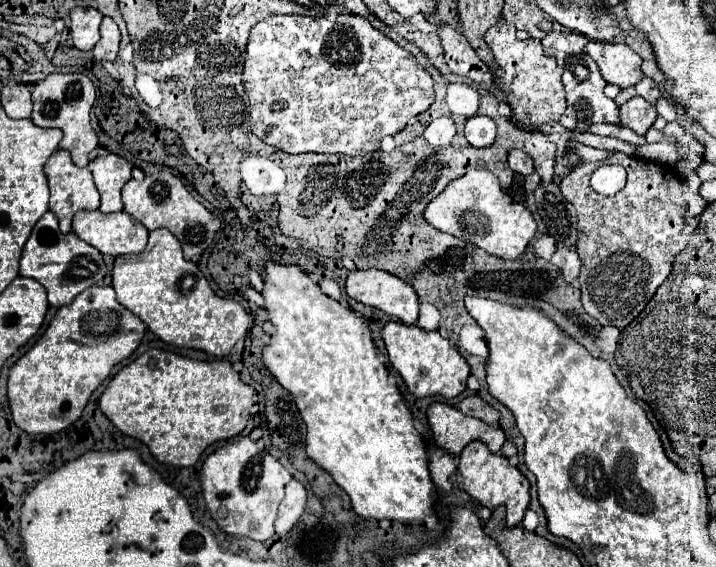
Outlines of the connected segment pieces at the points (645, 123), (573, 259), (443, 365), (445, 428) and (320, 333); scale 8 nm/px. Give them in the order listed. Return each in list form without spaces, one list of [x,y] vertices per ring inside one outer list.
[[[635,96],[627,104],[619,106],[619,118],[621,120],[617,126],[631,128],[635,134],[643,136],[651,128],[651,124],[655,122],[657,110],[655,110],[655,106],[647,104],[641,96]]]
[[[557,248],[551,262],[555,262],[555,266],[561,270],[563,278],[567,284],[573,284],[579,276],[579,270],[581,270],[581,260],[575,252],[575,248]]]
[[[387,322],[381,334],[385,340],[389,362],[401,374],[401,378],[405,380],[405,384],[413,396],[425,398],[425,396],[439,394],[443,398],[455,398],[467,388],[467,376],[469,376],[467,360],[437,330],[425,332],[419,326]]]
[[[435,402],[429,406],[427,420],[435,444],[453,456],[459,456],[461,450],[473,440],[481,440],[483,444],[487,444],[493,454],[499,454],[505,442],[505,434],[499,426],[489,426],[483,424],[479,418],[463,416],[461,410],[443,402]]]
[[[269,262],[265,264],[261,276],[261,296],[265,298],[267,318],[275,326],[275,334],[263,350],[263,364],[277,378],[277,382],[291,392],[299,408],[307,426],[307,456],[315,460],[319,468],[329,472],[335,484],[349,494],[353,510],[359,516],[421,524],[425,516],[433,512],[435,500],[435,484],[429,476],[425,444],[421,434],[413,428],[411,412],[403,404],[397,386],[389,384],[387,368],[381,366],[375,356],[369,322],[351,308],[325,296],[299,266]]]

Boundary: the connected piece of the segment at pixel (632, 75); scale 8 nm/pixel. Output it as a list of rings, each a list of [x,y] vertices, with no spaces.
[[[589,42],[585,52],[597,62],[601,76],[607,84],[619,88],[635,86],[641,78],[641,58],[627,44],[595,44]]]

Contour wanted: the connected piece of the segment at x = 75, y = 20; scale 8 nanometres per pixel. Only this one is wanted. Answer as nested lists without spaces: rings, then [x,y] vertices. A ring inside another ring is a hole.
[[[71,8],[71,40],[79,50],[93,50],[99,42],[99,24],[103,16],[95,8]]]

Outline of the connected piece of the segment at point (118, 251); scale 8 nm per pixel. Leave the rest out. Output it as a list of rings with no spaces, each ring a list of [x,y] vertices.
[[[81,210],[73,216],[73,232],[101,254],[123,256],[141,254],[147,246],[147,230],[135,224],[127,212],[103,214],[99,210]]]

